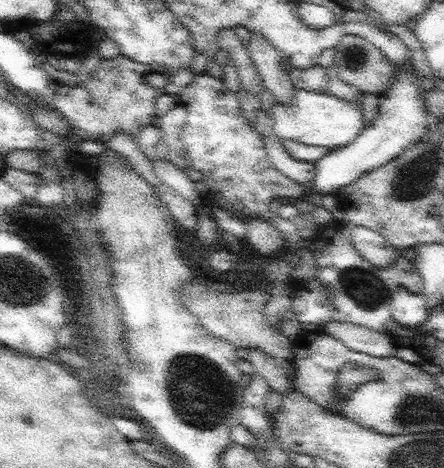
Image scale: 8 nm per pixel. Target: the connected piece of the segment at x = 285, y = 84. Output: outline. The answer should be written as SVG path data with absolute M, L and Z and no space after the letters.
M250 31L247 47L263 86L274 95L274 102L290 105L296 89L291 84L287 65L283 64L282 53L262 33L256 31Z

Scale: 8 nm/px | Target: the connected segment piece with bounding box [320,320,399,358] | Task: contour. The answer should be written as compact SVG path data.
M334 320L324 324L320 327L320 330L342 340L346 347L350 347L350 349L356 352L370 354L378 358L396 356L396 350L399 346L392 340L390 334L376 332L372 328L360 326L360 324Z

